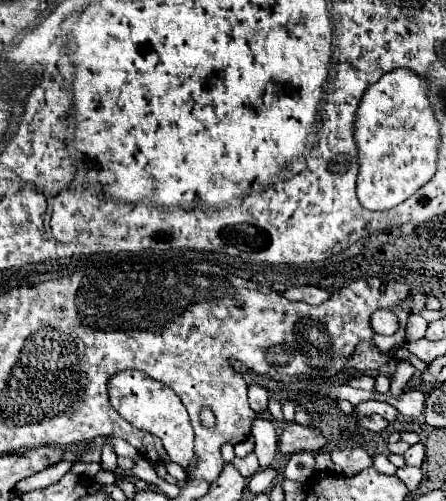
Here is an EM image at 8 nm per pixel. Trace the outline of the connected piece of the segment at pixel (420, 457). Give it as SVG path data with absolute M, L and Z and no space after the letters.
M421 442L416 443L416 445L412 445L406 453L404 453L404 459L406 459L406 465L416 465L416 467L420 467L422 465L422 461L424 461L425 457L425 447Z

